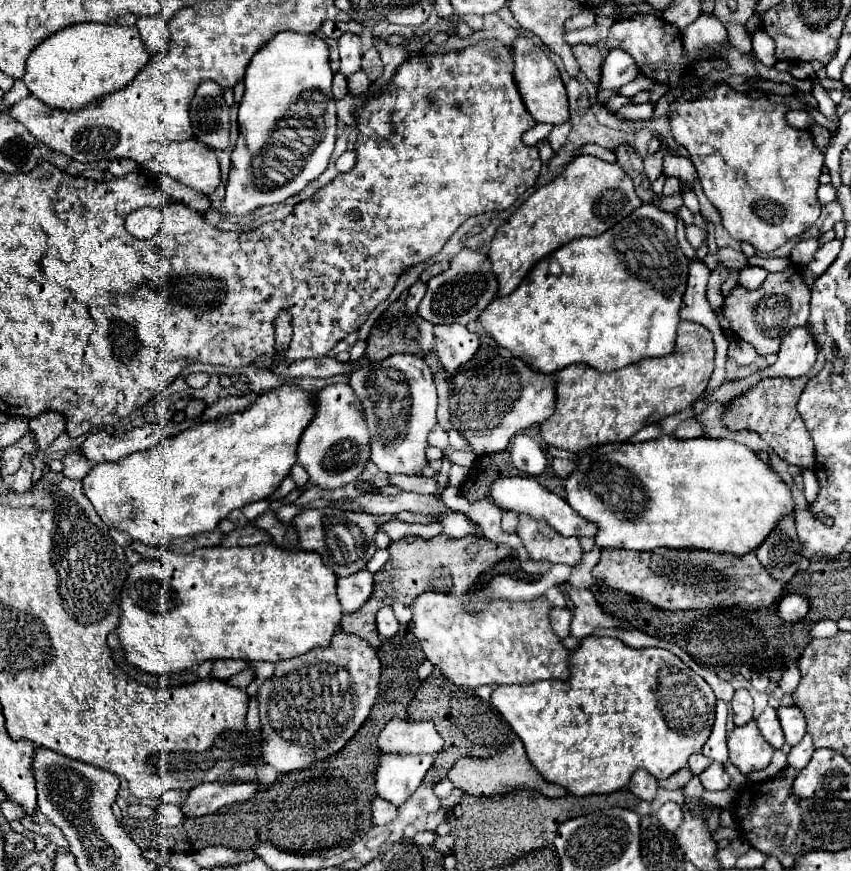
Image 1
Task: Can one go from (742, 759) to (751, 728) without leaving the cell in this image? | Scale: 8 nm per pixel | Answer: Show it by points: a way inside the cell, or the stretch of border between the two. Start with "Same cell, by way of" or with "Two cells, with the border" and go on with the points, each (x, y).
Same cell, by way of (747, 744)

